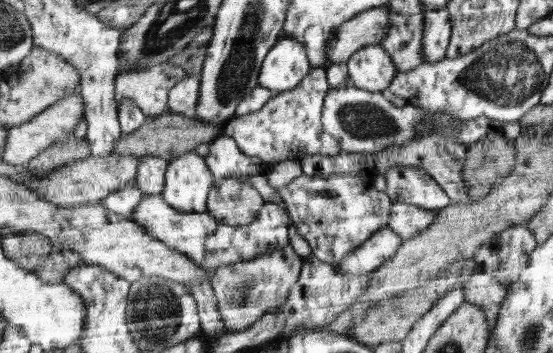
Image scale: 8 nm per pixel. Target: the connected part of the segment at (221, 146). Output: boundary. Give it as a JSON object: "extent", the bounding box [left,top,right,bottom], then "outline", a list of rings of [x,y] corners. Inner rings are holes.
{"extent":[204,135,243,180],"outline":[[[220,135],[210,142],[209,153],[204,158],[212,174],[220,180],[237,169],[237,163],[243,154],[231,136]]]}

